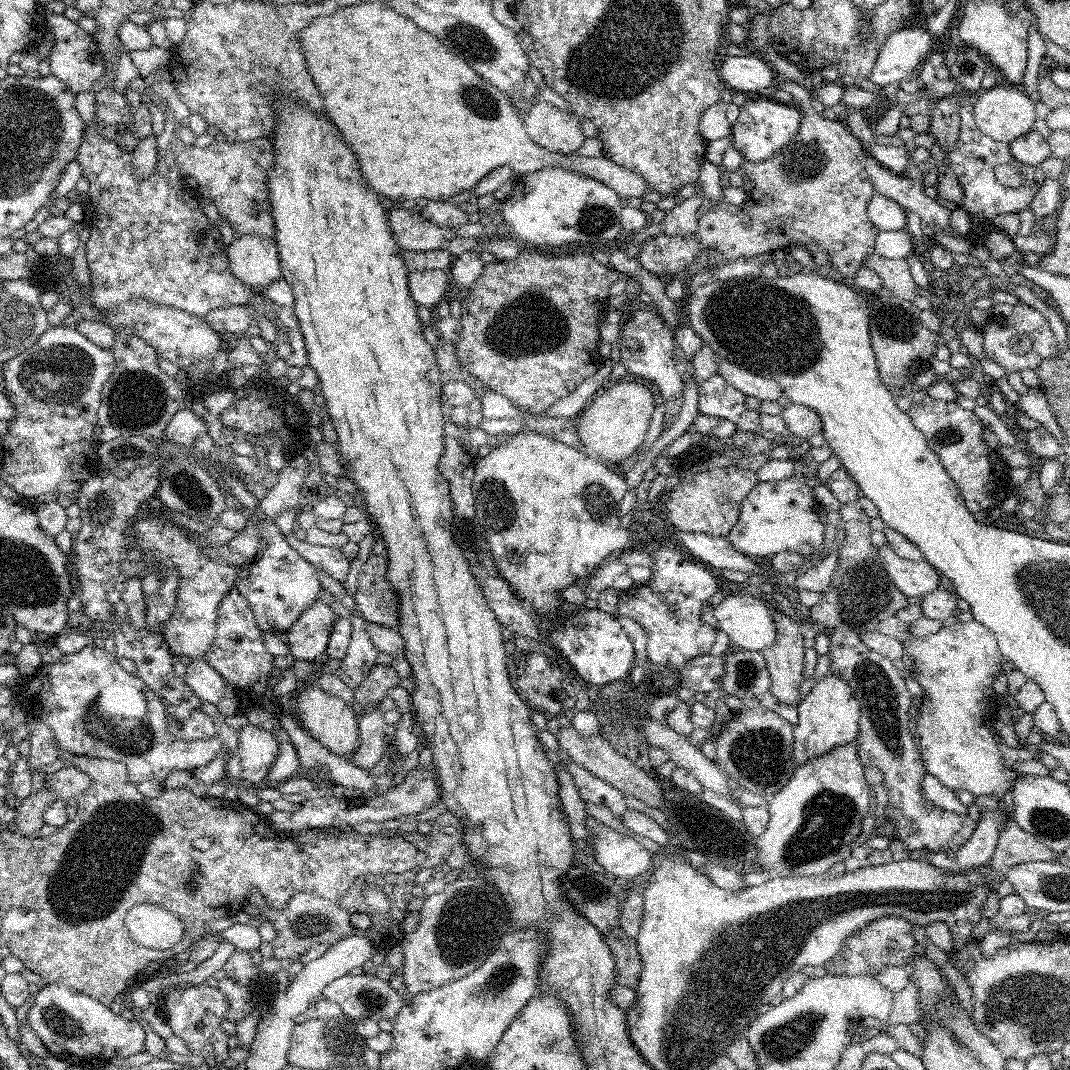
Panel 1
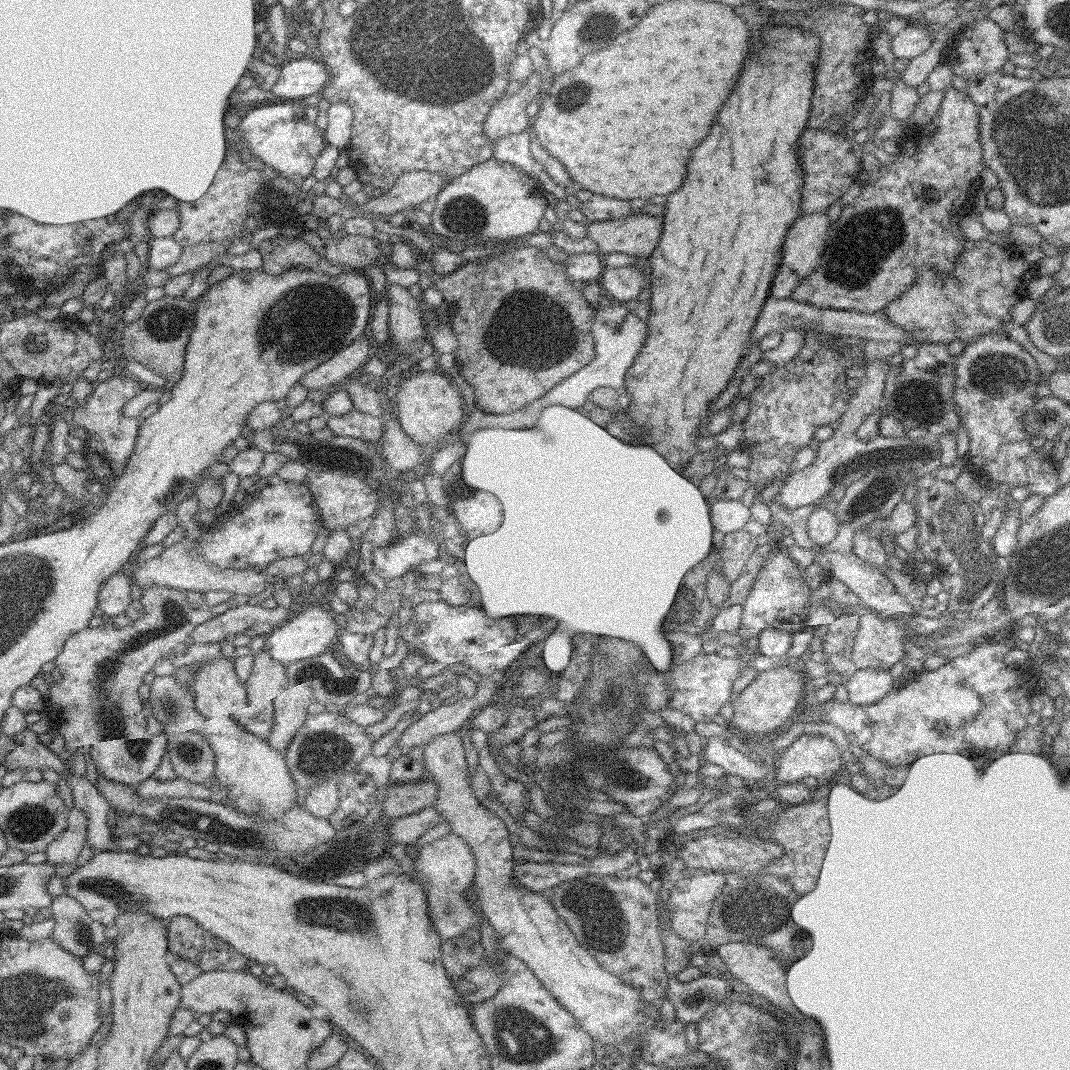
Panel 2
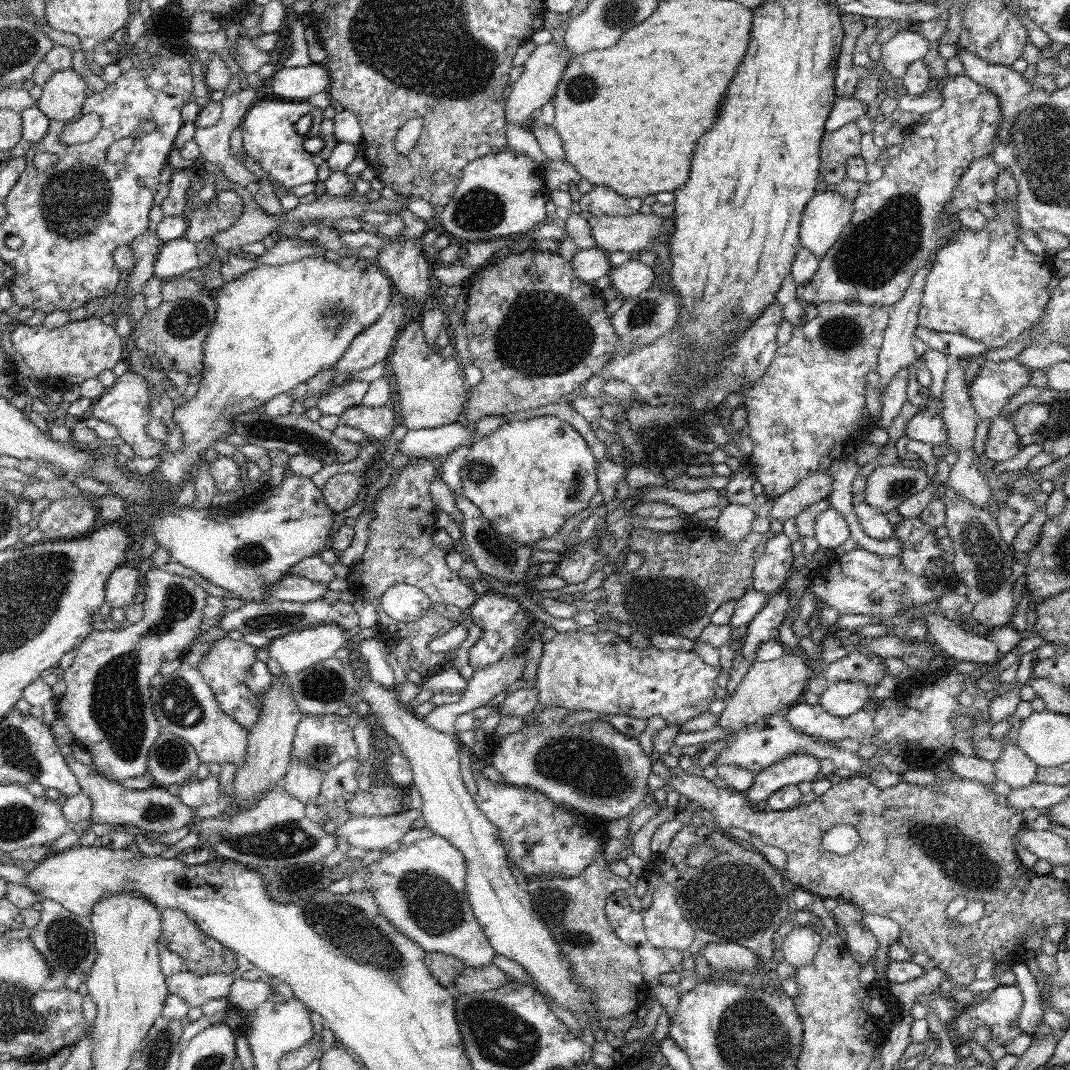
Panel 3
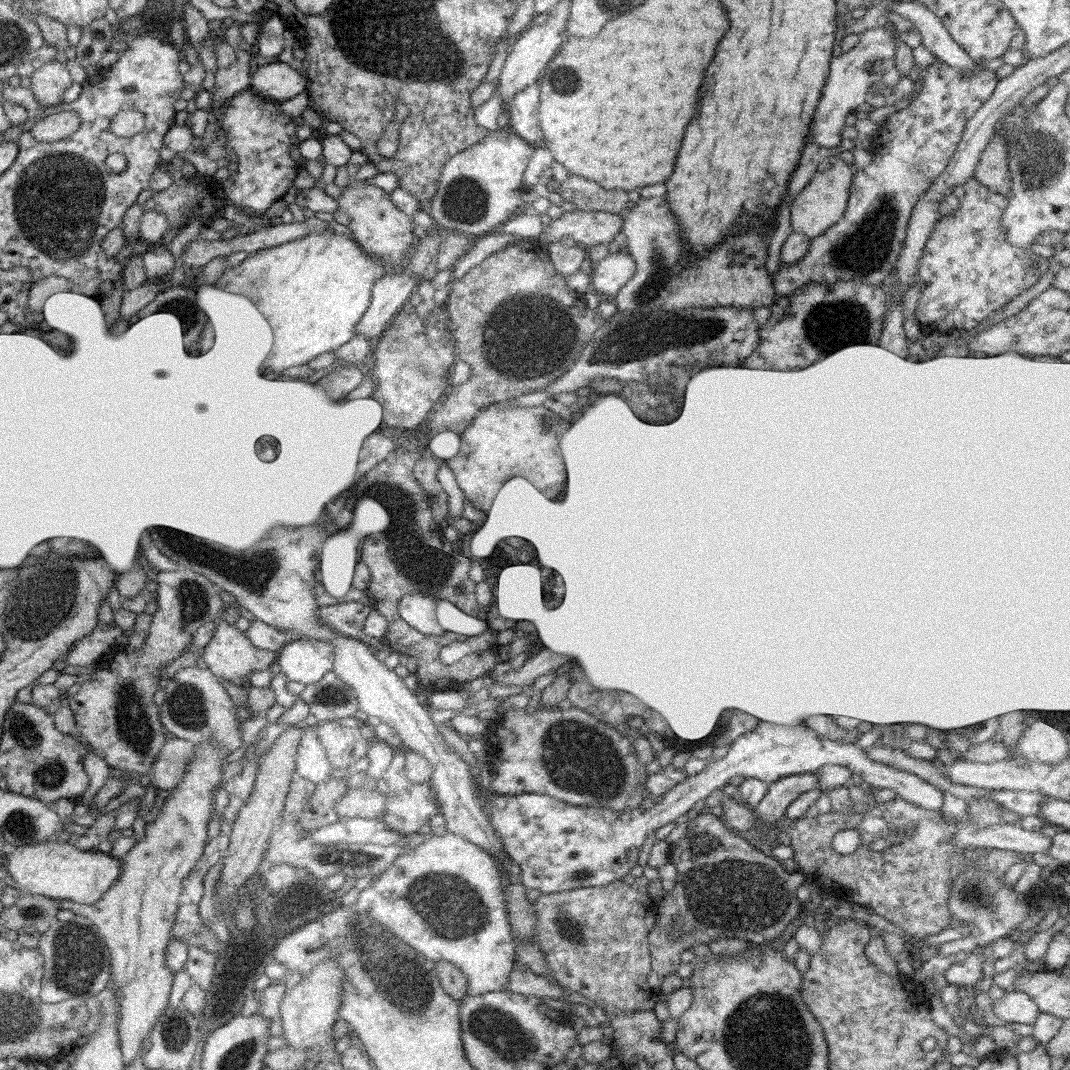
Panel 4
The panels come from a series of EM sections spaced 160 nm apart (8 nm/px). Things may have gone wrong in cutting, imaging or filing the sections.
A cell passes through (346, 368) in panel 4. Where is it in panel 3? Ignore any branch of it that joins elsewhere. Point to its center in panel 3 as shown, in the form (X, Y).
(334, 404)

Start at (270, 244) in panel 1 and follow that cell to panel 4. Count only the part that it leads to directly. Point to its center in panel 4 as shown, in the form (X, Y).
(819, 207)

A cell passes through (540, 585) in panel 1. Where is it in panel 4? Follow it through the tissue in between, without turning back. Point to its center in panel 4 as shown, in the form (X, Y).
(513, 459)

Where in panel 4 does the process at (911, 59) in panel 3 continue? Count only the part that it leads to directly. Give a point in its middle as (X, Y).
(851, 77)

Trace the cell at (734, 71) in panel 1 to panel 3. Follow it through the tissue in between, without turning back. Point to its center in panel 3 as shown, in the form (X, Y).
(289, 84)

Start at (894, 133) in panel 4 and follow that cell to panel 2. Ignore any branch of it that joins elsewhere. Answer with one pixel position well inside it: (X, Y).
(909, 222)

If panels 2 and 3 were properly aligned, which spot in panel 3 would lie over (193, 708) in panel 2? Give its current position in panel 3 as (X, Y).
(205, 706)

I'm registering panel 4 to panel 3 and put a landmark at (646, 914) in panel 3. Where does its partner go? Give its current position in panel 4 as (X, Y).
(660, 918)

